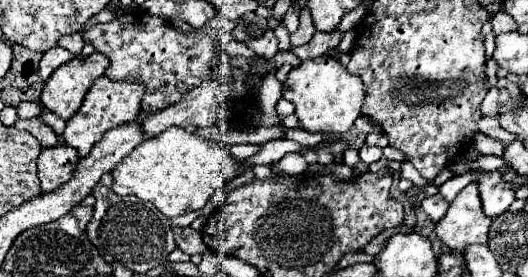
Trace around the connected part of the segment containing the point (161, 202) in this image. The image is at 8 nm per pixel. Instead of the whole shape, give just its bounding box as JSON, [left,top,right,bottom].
[111,126,241,218]

